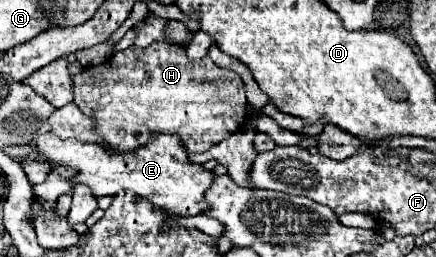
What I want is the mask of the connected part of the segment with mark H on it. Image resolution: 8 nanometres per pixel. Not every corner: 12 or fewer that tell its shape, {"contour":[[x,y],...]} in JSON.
{"contour":[[182,47],[74,75],[120,151],[172,133],[202,153],[244,127],[244,83]]}

